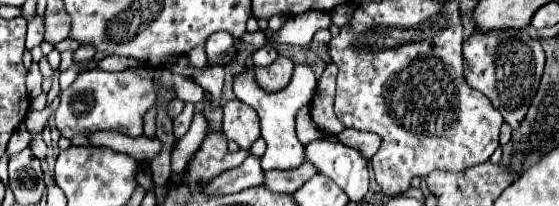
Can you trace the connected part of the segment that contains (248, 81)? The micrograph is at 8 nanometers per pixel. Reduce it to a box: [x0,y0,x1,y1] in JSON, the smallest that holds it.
[234,63,316,171]

